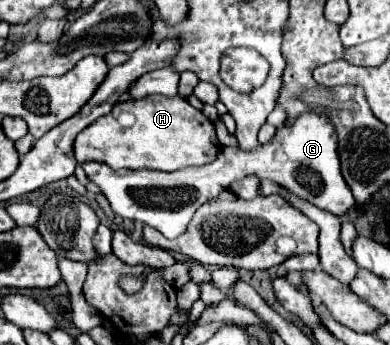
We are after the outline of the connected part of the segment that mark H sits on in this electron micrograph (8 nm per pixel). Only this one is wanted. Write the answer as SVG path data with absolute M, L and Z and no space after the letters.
M145 96L141 100L117 102L113 110L95 120L93 126L81 130L73 142L77 164L103 162L113 170L121 168L151 168L175 172L189 166L211 164L221 150L213 122L185 98L175 96Z

